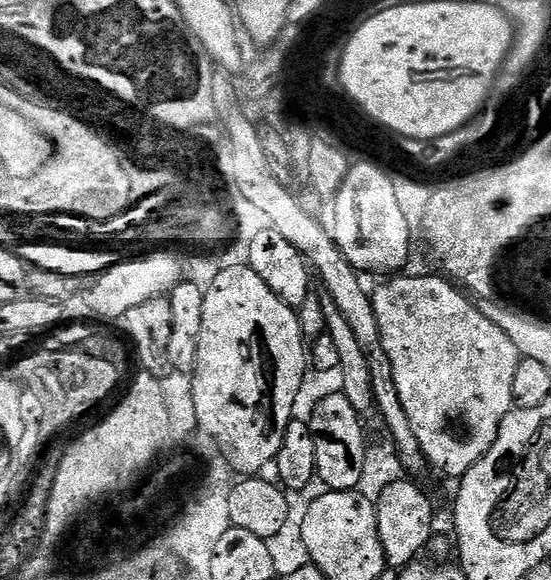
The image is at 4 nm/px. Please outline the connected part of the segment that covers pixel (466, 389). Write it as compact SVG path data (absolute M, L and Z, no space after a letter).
M391 276L381 282L378 290L373 290L376 323L380 323L384 351L392 359L400 403L408 411L408 423L416 431L416 439L420 439L426 460L435 470L460 479L494 446L503 419L515 408L512 382L520 360L516 343L492 319L486 319L477 304L445 276L404 276Z

